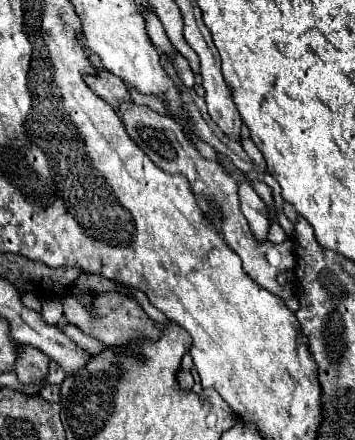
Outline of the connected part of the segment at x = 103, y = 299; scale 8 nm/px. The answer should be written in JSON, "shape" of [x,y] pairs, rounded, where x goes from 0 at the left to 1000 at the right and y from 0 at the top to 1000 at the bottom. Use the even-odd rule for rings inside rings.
{"shape":[[[318,661],[279,666],[262,680],[256,698],[228,689],[223,675],[189,670],[189,675],[177,675],[177,711],[183,711],[183,720],[189,720],[189,730],[200,739],[228,748],[239,761],[285,775],[290,784],[341,784],[341,780],[358,780],[358,775],[403,761],[403,757],[420,770],[442,770],[448,766],[448,748],[408,716],[408,707],[380,689],[380,680],[335,670],[335,666],[318,666]]]}

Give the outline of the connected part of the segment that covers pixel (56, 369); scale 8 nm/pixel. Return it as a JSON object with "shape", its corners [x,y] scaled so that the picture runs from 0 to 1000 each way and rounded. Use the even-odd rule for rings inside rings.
{"shape":[[[144,820],[138,825],[138,857],[132,857],[132,870],[155,870],[155,875],[172,875],[177,861],[183,861],[183,839],[172,839],[172,830],[161,830],[161,820]]]}

